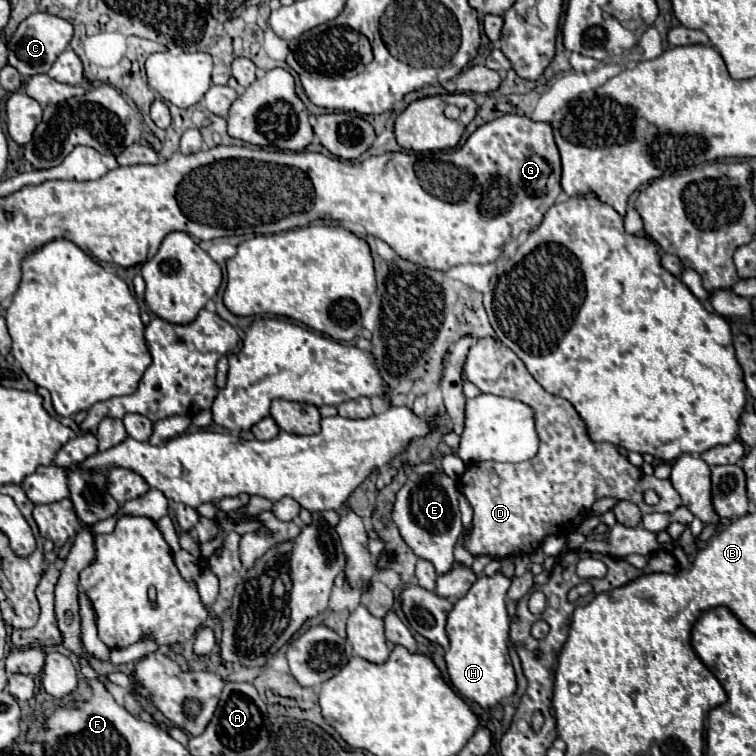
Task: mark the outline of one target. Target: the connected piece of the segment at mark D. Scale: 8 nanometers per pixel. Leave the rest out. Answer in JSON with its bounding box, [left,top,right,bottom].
[461,337,681,559]

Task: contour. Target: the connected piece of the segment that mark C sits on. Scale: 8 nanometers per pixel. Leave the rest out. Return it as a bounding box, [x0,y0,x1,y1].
[9,13,73,77]

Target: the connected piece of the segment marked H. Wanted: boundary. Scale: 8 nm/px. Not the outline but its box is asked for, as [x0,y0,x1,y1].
[445,575,517,709]

